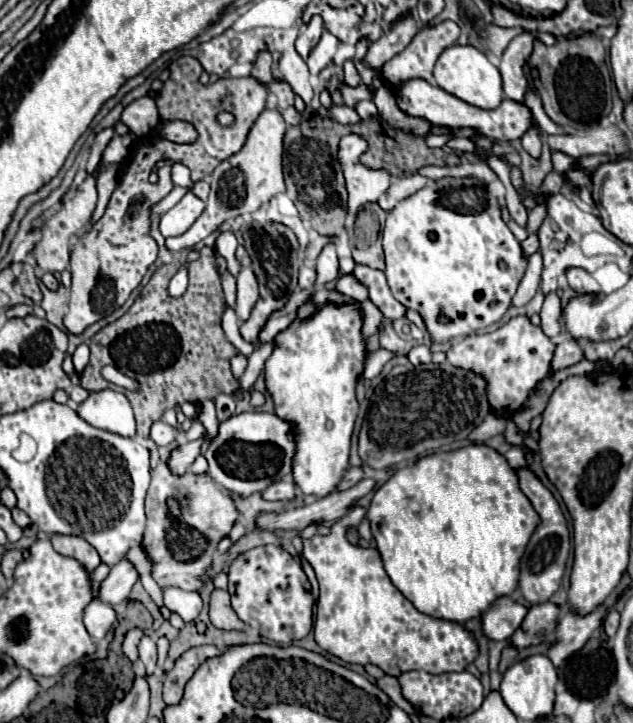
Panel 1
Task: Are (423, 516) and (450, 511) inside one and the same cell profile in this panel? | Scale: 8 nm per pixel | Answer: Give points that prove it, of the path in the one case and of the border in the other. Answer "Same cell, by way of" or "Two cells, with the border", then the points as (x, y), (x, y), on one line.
Same cell, by way of (436, 524)

